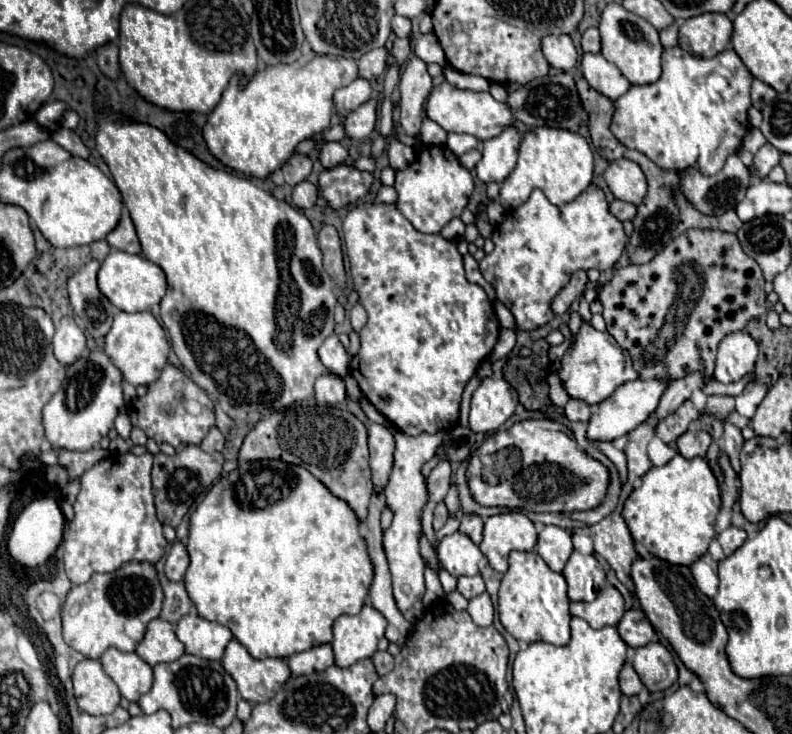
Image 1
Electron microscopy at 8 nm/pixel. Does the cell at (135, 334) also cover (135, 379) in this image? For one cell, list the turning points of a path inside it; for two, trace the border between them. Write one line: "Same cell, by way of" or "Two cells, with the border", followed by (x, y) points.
Same cell, by way of (137, 357)

